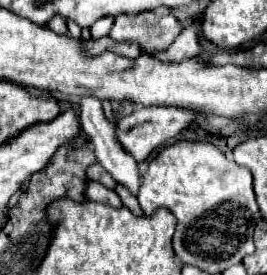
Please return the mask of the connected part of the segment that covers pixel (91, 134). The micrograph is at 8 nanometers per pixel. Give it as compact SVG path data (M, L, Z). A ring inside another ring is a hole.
M83 97L80 101L80 120L82 131L87 133L97 161L111 173L111 177L131 189L137 195L139 191L139 169L137 161L121 149L115 137L117 118L109 120L105 117L102 104L93 97Z

